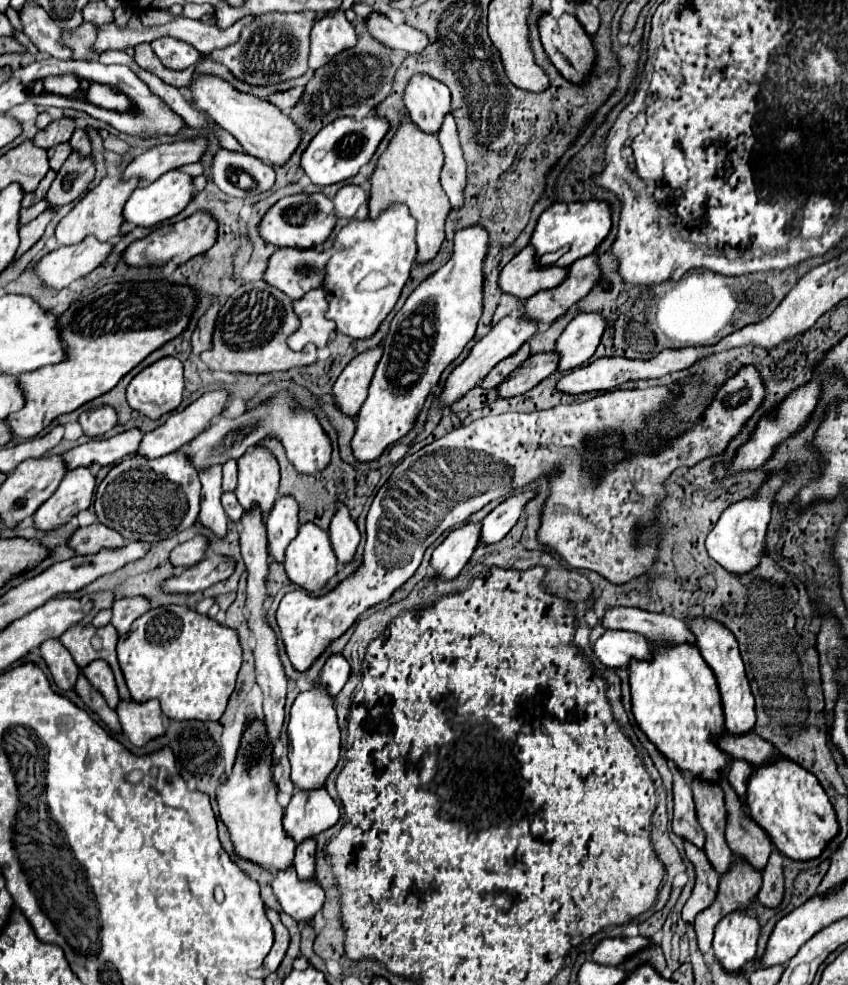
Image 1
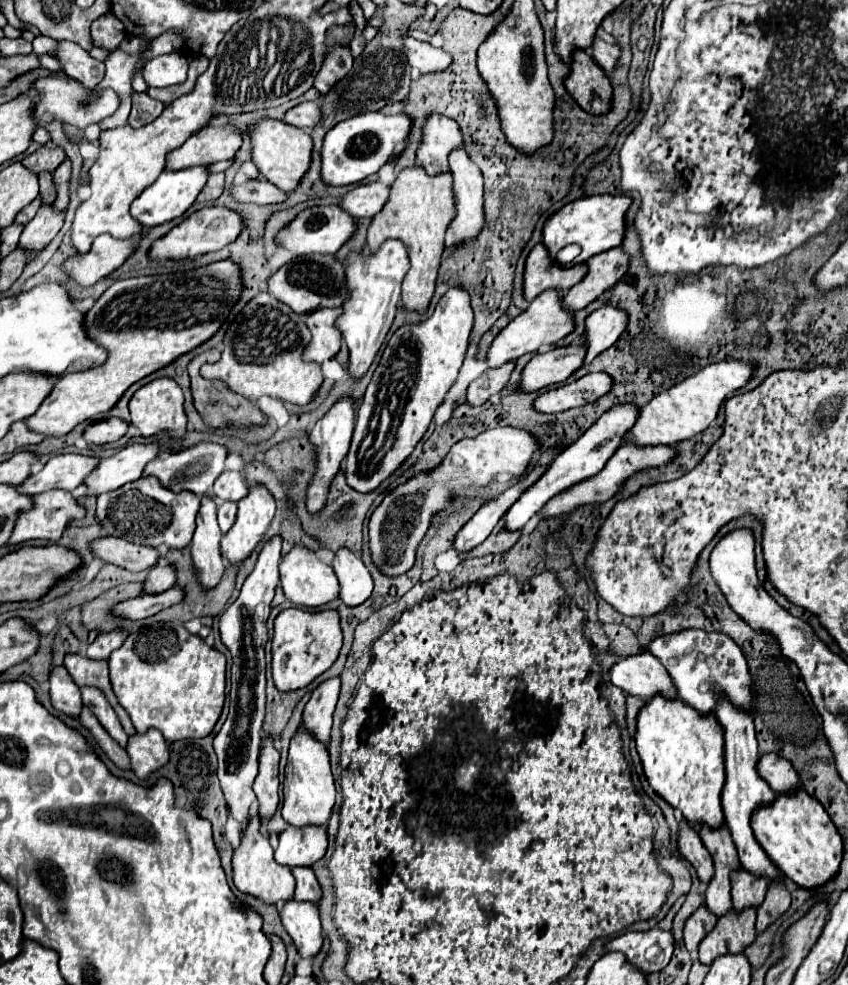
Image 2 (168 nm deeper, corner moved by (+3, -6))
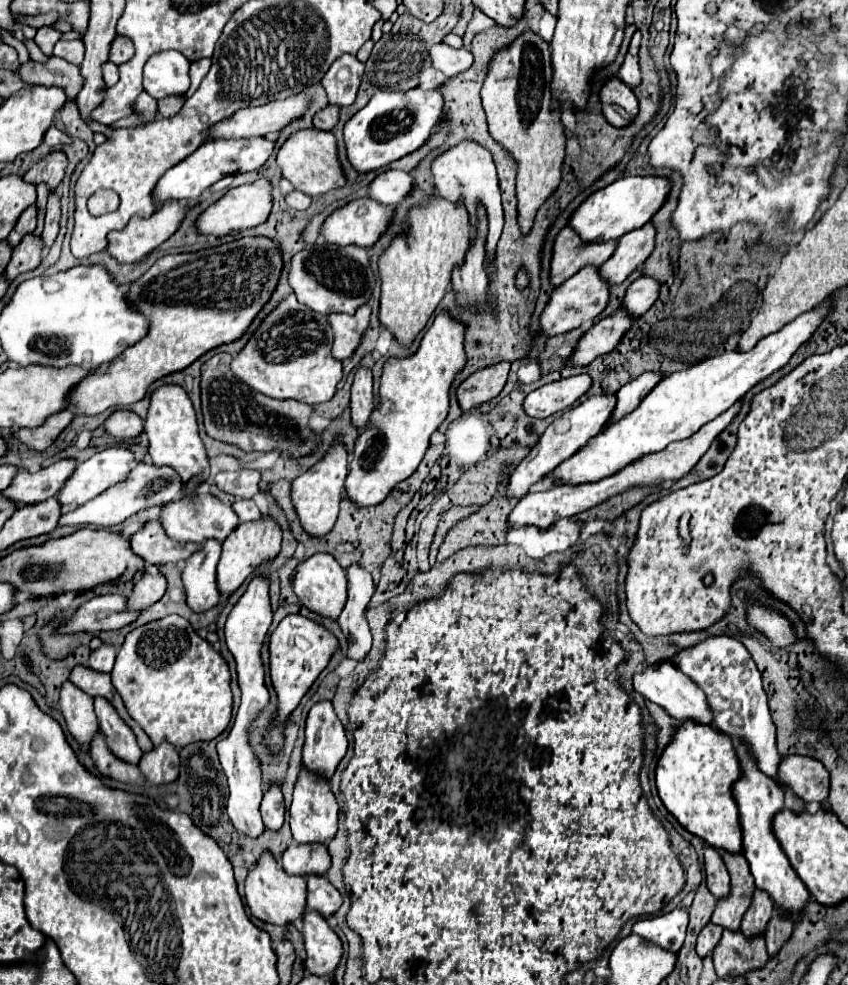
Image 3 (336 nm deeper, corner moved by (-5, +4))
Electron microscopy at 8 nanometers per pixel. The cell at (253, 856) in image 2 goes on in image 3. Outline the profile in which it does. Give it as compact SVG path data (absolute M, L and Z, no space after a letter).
M263 851L257 863L251 867L247 879L245 879L245 899L251 909L251 913L267 923L275 925L285 925L295 921L297 917L303 915L307 903L305 903L305 879L297 875L289 875L285 869L279 867L277 857L273 857L271 851Z

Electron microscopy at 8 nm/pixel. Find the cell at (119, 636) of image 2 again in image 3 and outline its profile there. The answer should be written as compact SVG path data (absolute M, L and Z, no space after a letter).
M101 643L101 647L97 647L95 651L91 651L91 659L89 659L89 667L97 669L97 671L111 671L113 663L115 663L115 655L117 655L117 647L111 643Z

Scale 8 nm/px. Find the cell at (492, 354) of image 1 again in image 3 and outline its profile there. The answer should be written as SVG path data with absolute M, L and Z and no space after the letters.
M583 267L571 279L553 289L543 313L539 315L539 327L545 337L555 337L581 327L585 321L593 321L609 301L609 285L599 277L597 267Z

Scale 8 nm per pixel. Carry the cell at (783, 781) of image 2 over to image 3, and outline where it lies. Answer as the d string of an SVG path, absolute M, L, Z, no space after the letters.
M785 755L779 763L777 771L779 779L783 785L787 785L797 797L801 797L805 803L809 801L823 801L829 795L829 773L823 769L823 763L813 759L813 757L803 757L803 755Z

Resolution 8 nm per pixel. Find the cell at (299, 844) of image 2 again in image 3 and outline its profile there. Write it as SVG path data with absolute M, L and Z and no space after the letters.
M323 843L313 845L289 845L281 855L281 865L293 875L325 875L331 865L331 855Z

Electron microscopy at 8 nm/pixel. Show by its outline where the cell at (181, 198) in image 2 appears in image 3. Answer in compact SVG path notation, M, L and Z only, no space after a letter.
M261 137L237 139L237 141L207 141L195 153L185 157L181 163L177 163L165 171L165 175L159 179L159 183L153 189L153 203L157 209L161 209L169 199L197 201L199 195L207 187L211 187L215 181L219 181L223 175L259 169L267 161L271 151L273 151L273 143L267 139L261 139Z

